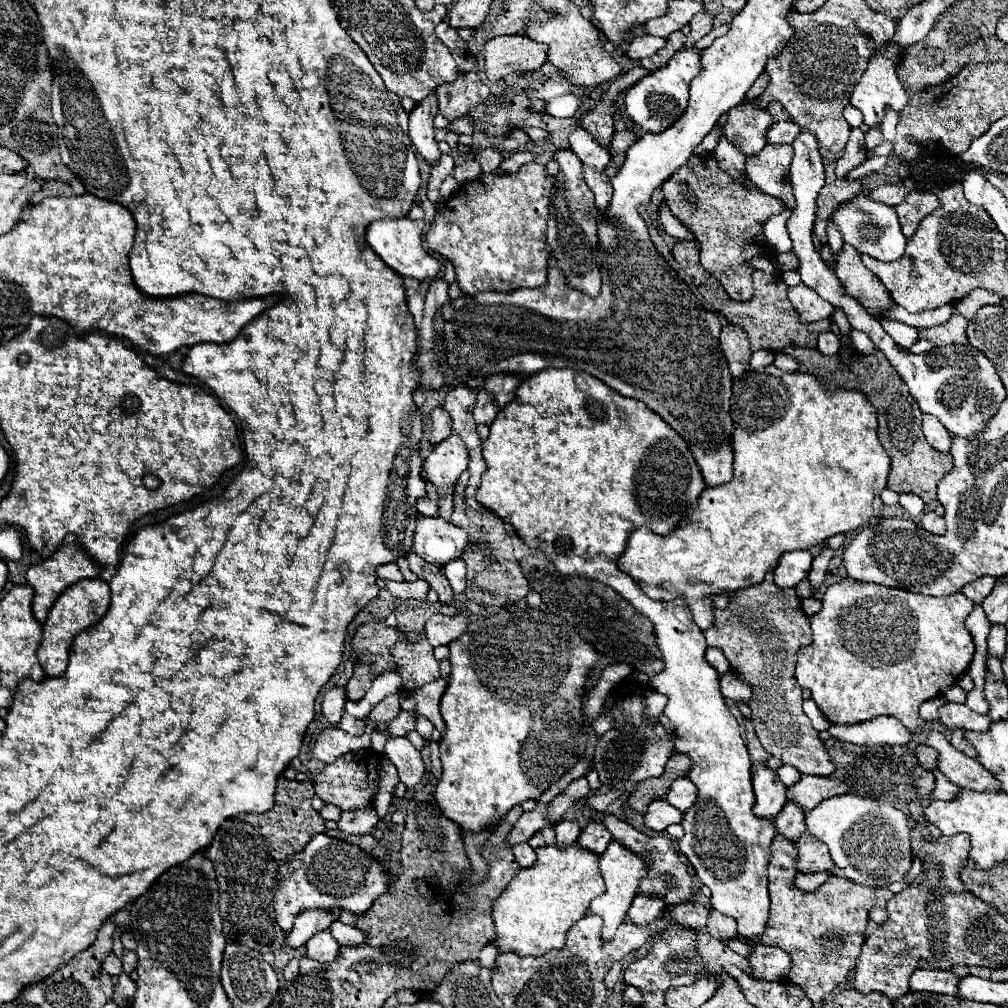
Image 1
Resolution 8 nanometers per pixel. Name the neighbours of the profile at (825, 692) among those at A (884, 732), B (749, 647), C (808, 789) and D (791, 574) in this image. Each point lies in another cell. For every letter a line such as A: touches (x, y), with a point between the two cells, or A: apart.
A: touches (878, 716)
B: touches (799, 651)
C: apart
D: apart

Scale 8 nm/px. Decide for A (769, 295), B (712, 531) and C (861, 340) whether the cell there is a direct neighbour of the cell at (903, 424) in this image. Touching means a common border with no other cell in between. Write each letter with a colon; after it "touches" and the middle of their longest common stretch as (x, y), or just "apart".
A: touches (795, 346)
B: touches (876, 430)
C: touches (863, 354)

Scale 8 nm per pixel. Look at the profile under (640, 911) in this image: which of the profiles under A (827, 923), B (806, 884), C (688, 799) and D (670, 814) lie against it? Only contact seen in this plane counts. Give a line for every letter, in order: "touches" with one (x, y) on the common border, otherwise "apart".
A: apart
B: apart
C: apart
D: apart

